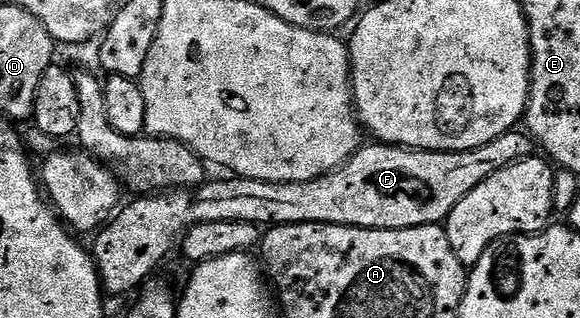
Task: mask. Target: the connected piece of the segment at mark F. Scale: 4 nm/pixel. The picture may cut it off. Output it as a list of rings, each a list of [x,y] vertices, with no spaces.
[[[515,128],[508,131],[504,136],[496,136],[496,140],[492,140],[488,144],[480,144],[480,148],[472,148],[471,150],[410,150],[406,146],[388,146],[385,144],[363,144],[358,147],[353,156],[351,156],[344,165],[336,168],[331,174],[320,176],[316,180],[304,180],[303,182],[265,182],[264,180],[252,180],[251,178],[240,178],[230,176],[222,178],[219,182],[207,180],[201,186],[193,188],[175,188],[172,190],[163,190],[147,194],[145,196],[135,197],[135,202],[130,202],[121,207],[93,235],[94,246],[92,245],[92,253],[94,263],[98,265],[98,278],[102,281],[102,289],[107,295],[110,294],[130,294],[141,287],[147,278],[155,277],[158,265],[166,258],[166,253],[170,249],[179,245],[180,239],[196,224],[212,224],[216,220],[244,220],[248,224],[256,224],[263,228],[273,228],[275,226],[287,226],[288,224],[332,224],[333,226],[359,226],[365,230],[403,230],[404,228],[416,228],[417,226],[437,226],[445,223],[447,216],[452,212],[452,208],[456,208],[456,204],[460,204],[460,200],[464,200],[464,196],[468,196],[468,192],[472,192],[472,188],[476,188],[476,184],[484,184],[484,180],[488,180],[488,176],[492,176],[496,172],[500,172],[500,168],[508,168],[514,162],[523,162],[524,159],[531,157],[535,153],[536,146],[529,134],[521,129]]]

